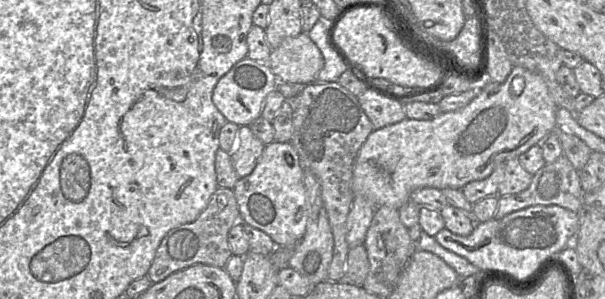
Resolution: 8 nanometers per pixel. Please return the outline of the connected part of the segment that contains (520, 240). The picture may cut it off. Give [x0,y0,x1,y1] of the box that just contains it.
[435,205,580,280]

